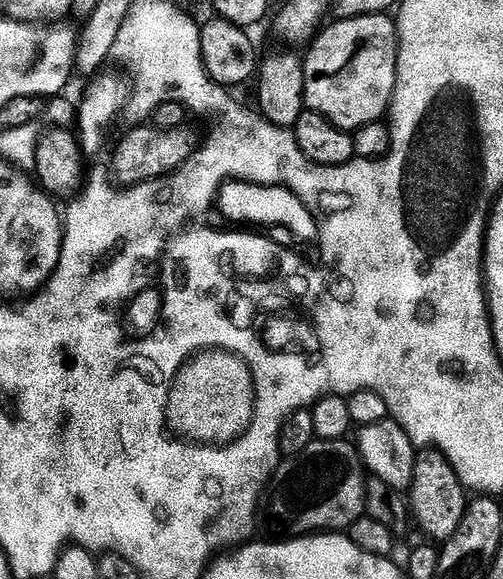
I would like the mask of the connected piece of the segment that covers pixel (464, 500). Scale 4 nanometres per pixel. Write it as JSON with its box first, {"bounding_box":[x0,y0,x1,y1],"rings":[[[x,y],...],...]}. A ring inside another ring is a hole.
{"bounding_box":[410,450,470,542],"rings":[[[420,450],[416,453],[412,487],[410,489],[410,512],[416,519],[416,524],[425,532],[427,539],[432,542],[445,542],[458,530],[462,518],[467,514],[470,503],[469,493],[464,483],[455,473],[454,466],[435,450]],[[468,495],[468,496],[467,496]]]}

